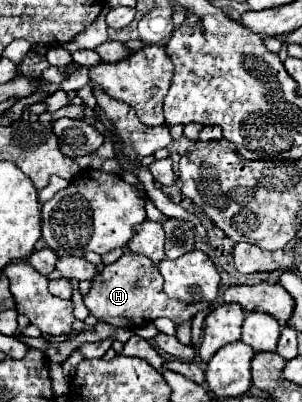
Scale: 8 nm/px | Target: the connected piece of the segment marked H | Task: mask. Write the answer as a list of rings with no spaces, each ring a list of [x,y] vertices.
[[[126,252],[122,258],[104,266],[104,270],[98,272],[98,276],[92,280],[88,294],[84,294],[84,304],[92,316],[120,328],[138,328],[160,316],[166,316],[176,326],[180,326],[182,322],[192,320],[198,312],[208,308],[206,302],[184,304],[178,300],[170,300],[162,292],[162,274],[158,272],[158,268],[150,264],[150,260],[146,260],[144,256],[134,256],[132,252]]]

